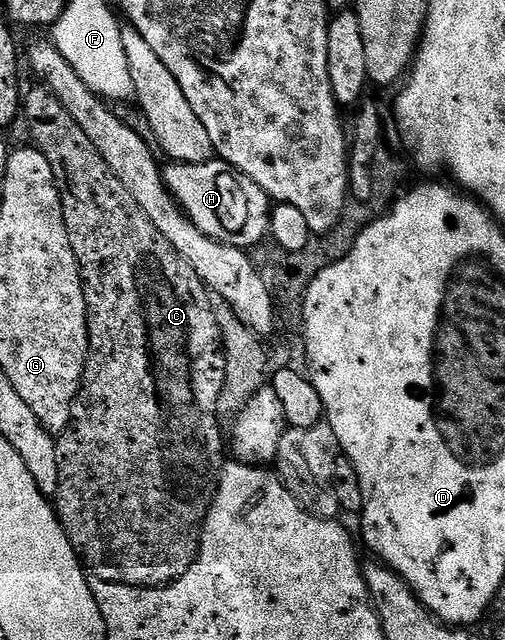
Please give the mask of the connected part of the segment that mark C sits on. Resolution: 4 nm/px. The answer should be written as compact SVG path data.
M35 84L31 91L24 93L21 98L21 114L27 117L27 130L31 133L30 141L39 150L45 160L49 160L49 168L53 168L55 183L61 196L65 228L69 236L69 244L73 248L73 256L77 256L79 275L83 281L85 304L87 305L87 335L89 336L89 352L83 373L83 387L75 398L75 406L71 410L71 425L58 435L57 468L60 469L59 487L53 497L55 513L64 532L69 536L73 548L79 553L80 559L89 567L90 573L101 582L120 582L126 586L146 586L154 588L166 586L168 582L176 582L195 563L199 554L199 538L203 535L203 522L207 519L207 510L213 504L215 493L219 487L219 474L223 471L223 434L219 431L221 419L219 416L219 397L225 384L227 371L227 355L223 353L221 337L221 318L215 315L211 307L212 295L203 281L193 272L189 260L157 232L153 220L141 212L141 204L129 196L129 188L113 176L109 164L93 148L89 136L81 132L81 127L73 116L53 96L53 92L42 84Z

